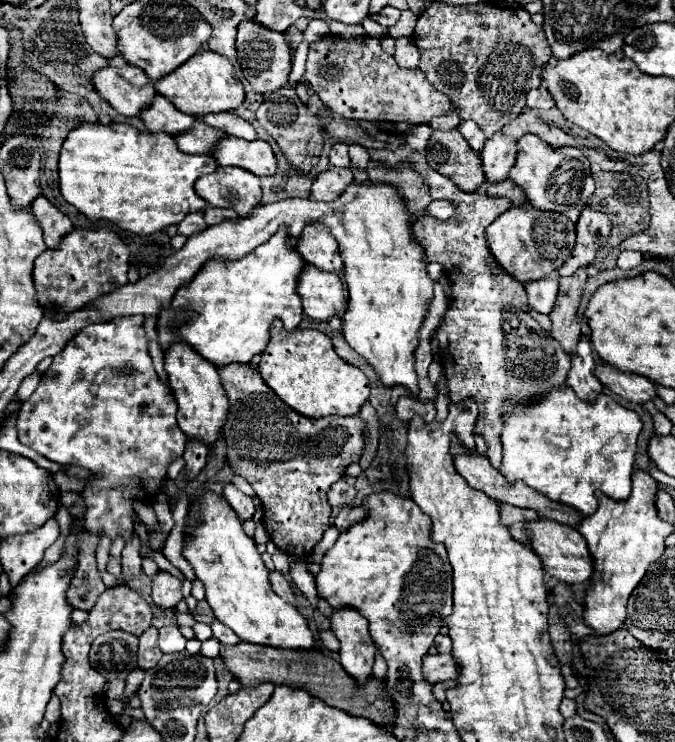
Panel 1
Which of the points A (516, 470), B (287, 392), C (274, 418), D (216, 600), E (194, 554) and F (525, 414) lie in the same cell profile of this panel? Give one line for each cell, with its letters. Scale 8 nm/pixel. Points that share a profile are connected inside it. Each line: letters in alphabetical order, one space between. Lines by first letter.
A F
B
C
D E

